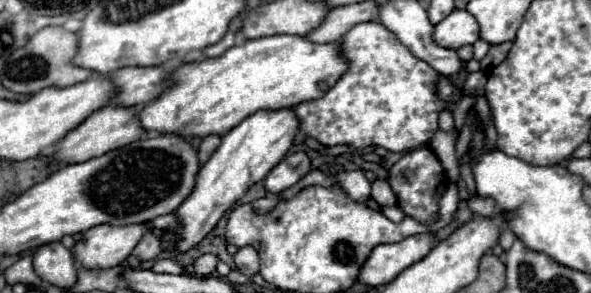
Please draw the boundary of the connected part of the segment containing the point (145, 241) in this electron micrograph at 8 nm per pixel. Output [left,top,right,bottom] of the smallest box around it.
[135,232,161,260]

